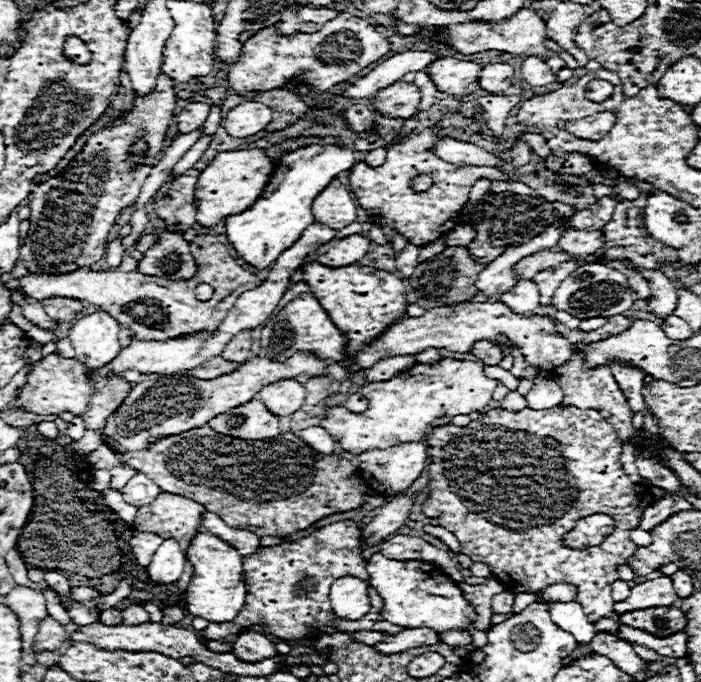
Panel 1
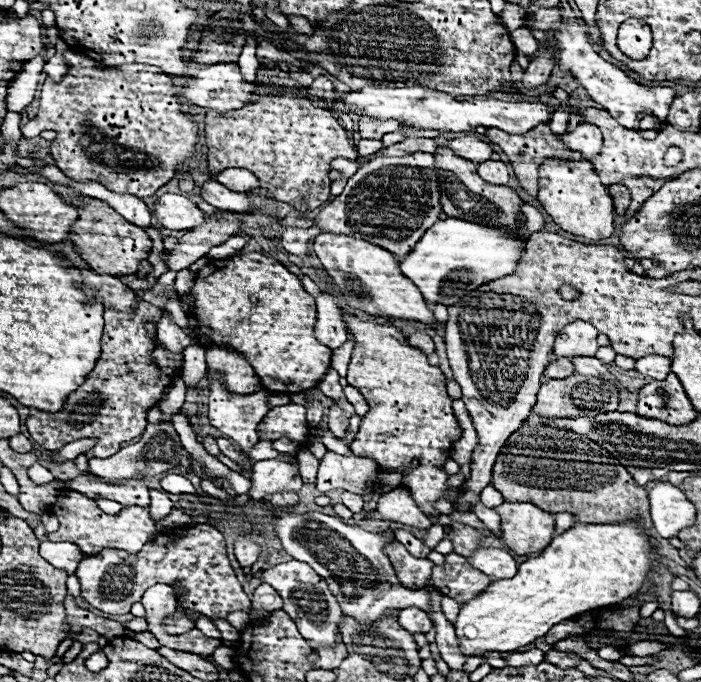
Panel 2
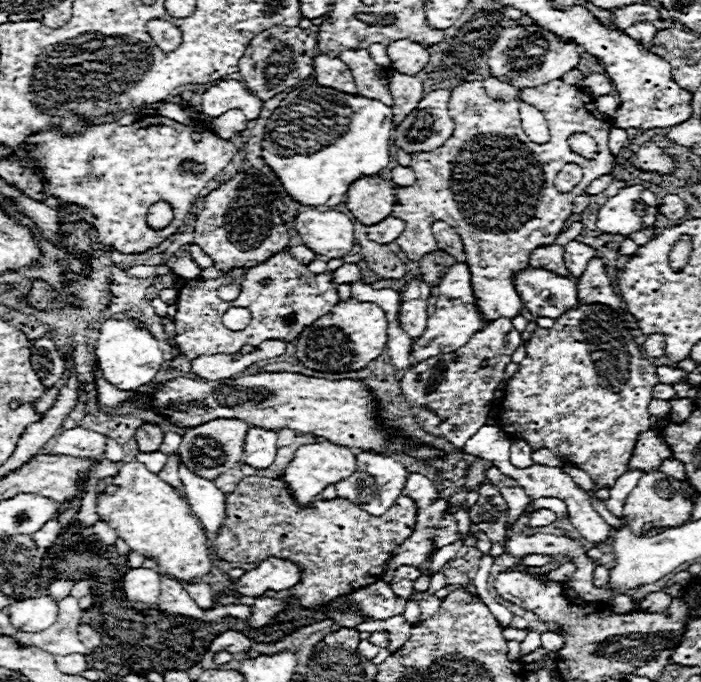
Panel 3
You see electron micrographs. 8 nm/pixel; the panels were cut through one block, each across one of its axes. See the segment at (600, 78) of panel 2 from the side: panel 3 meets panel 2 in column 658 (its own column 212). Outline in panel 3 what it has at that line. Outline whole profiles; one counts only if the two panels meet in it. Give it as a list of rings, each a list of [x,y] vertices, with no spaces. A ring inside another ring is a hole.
[[[220,80],[216,86],[208,88],[202,94],[202,102],[200,102],[200,112],[204,118],[218,118],[228,110],[242,110],[244,116],[248,120],[256,120],[260,118],[260,110],[262,110],[264,102],[260,98],[256,98],[254,94],[250,94],[250,90],[238,82],[238,80]]]

